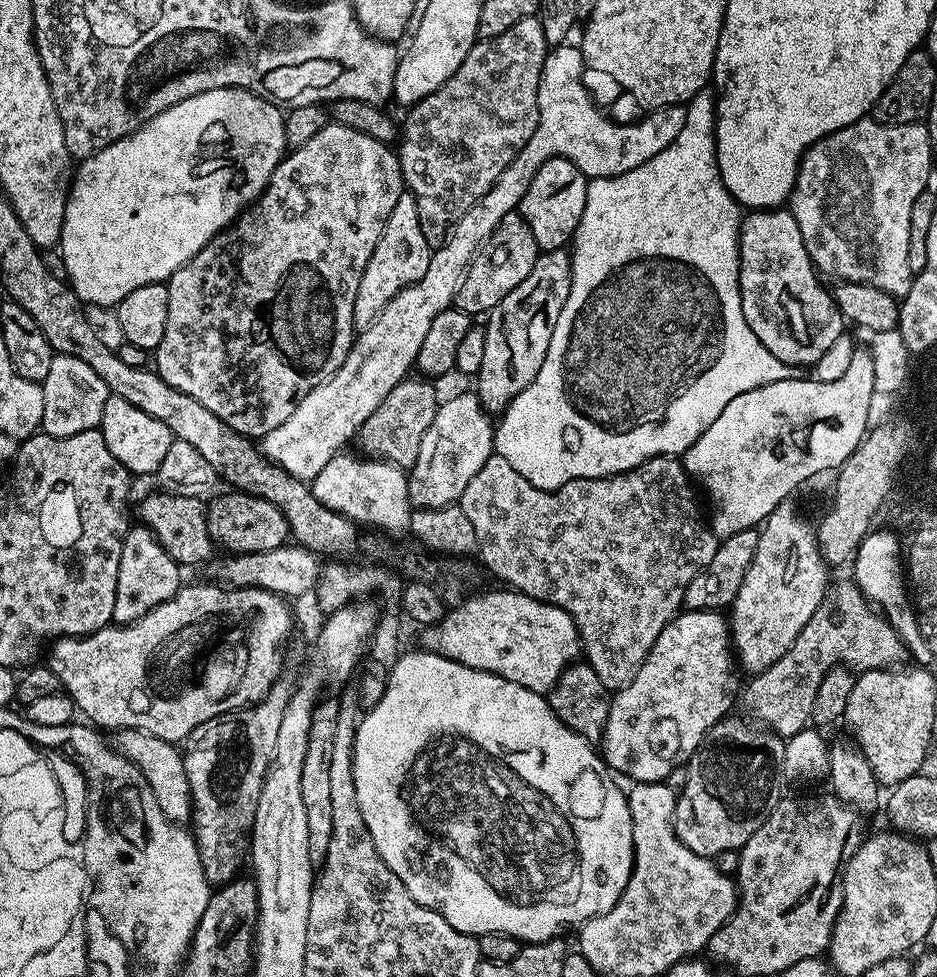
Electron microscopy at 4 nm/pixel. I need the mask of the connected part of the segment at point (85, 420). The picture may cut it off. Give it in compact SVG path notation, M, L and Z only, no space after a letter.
M53 355L50 362L50 374L42 382L44 405L40 427L45 436L69 436L82 434L82 430L99 428L102 410L109 398L108 387L82 358Z

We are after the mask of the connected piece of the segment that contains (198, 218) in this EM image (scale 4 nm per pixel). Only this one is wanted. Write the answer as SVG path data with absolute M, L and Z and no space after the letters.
M242 88L206 90L202 94L194 94L194 98L186 98L186 102L178 102L170 106L170 110L162 110L162 114L150 118L150 122L146 122L136 132L131 132L129 136L124 136L120 140L114 140L110 146L79 161L72 178L72 186L68 190L66 214L58 245L58 253L60 252L61 258L64 259L63 275L70 281L76 297L86 306L120 304L122 298L126 298L130 290L138 290L138 286L167 282L187 260L198 254L198 250L205 248L219 232L223 232L249 204L255 202L264 193L264 188L270 182L274 170L286 155L288 148L288 139L284 133L286 116L279 110L281 111L271 99L257 96L255 92L245 92Z

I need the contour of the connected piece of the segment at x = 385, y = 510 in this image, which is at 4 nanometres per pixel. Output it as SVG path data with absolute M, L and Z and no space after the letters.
M342 450L310 482L314 498L330 510L355 520L357 525L377 524L377 529L385 533L407 533L412 527L414 511L408 493L408 472L397 464L388 464L384 460L365 458L363 455L351 456L348 450Z

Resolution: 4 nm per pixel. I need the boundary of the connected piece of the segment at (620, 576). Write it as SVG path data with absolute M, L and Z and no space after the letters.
M494 454L486 462L486 466L482 466L482 470L478 470L474 478L470 478L470 486L466 486L458 503L462 510L466 510L466 518L470 518L470 526L474 526L478 556L484 559L485 566L504 583L501 585L566 610L566 614L570 614L580 635L583 659L592 667L594 674L602 678L602 682L609 690L619 690L630 683L634 674L638 674L658 634L662 634L666 625L681 611L686 586L707 568L716 553L717 538L712 533L705 513L703 516L699 506L696 505L695 491L697 492L697 489L688 471L674 456L651 456L649 460L642 461L637 468L631 468L629 472L620 472L617 476L597 476L595 480L571 480L555 492L544 492L540 488L535 488L530 482L526 482L526 478L522 478L522 474L518 474L518 470L514 470L514 466L506 462L506 458Z

